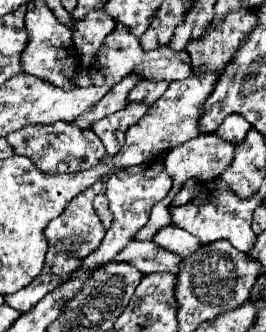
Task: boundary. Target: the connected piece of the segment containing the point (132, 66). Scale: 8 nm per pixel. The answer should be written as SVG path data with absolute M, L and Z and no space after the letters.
M116 26L106 38L104 44L96 56L96 64L92 62L88 76L92 78L92 84L96 86L108 86L112 88L114 84L118 84L124 76L130 76L132 72L136 72L138 76L144 76L146 80L184 80L192 74L190 70L190 56L188 52L174 52L168 46L152 50L152 52L144 52L138 38L134 34L130 34L124 26Z

